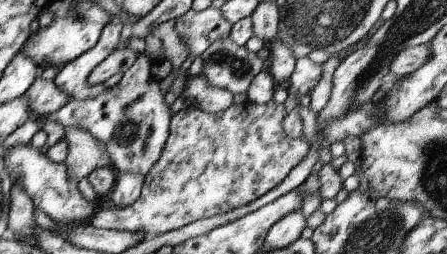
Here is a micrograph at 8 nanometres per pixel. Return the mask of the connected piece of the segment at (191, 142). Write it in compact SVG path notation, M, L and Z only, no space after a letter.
M246 100L244 104L232 104L226 108L226 112L218 114L206 114L198 108L184 106L170 118L166 144L158 162L144 176L138 200L128 208L96 208L94 216L90 218L90 224L102 230L124 230L144 232L148 236L162 236L198 220L224 216L226 212L252 204L272 188L280 186L280 182L292 172L292 168L296 168L296 164L304 160L304 156L310 152L310 144L306 144L304 138L294 140L284 132L284 118L286 106L276 104L274 100L262 106Z

